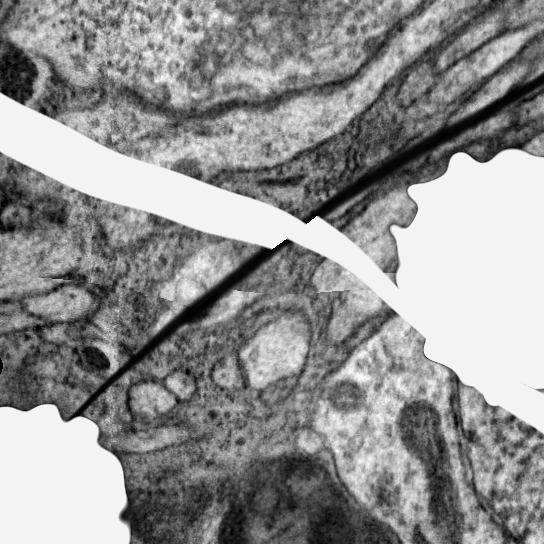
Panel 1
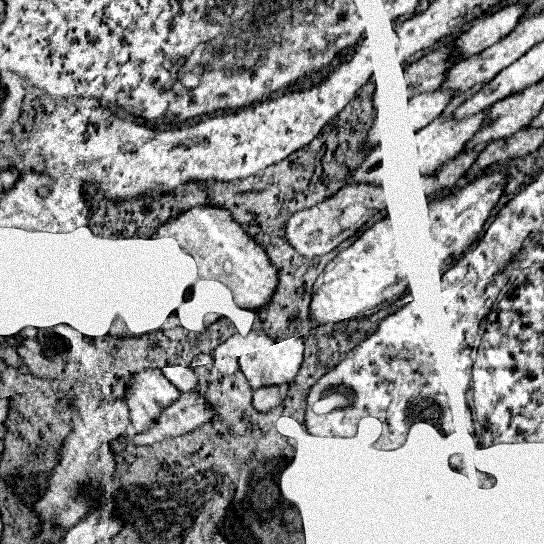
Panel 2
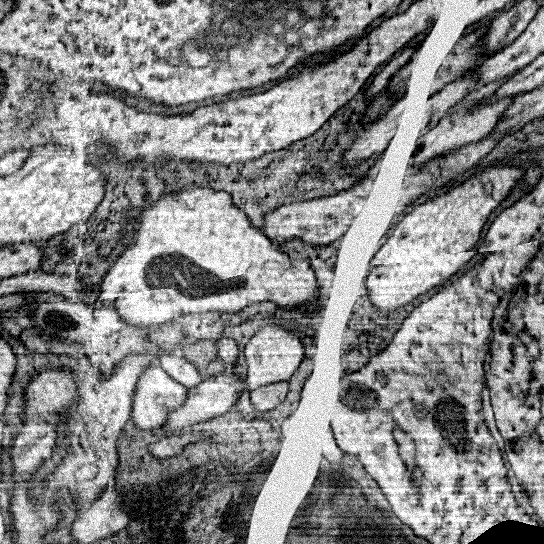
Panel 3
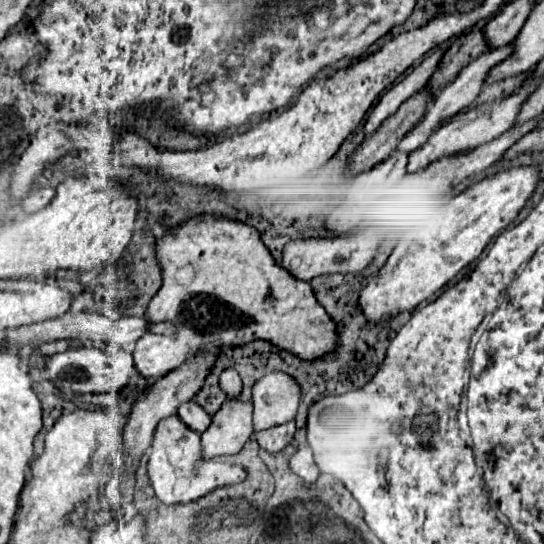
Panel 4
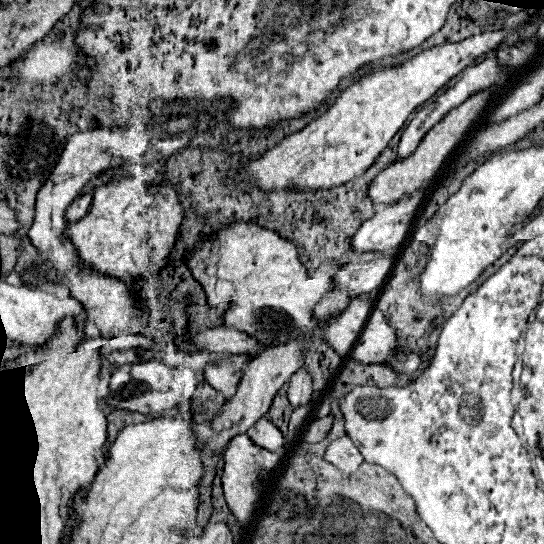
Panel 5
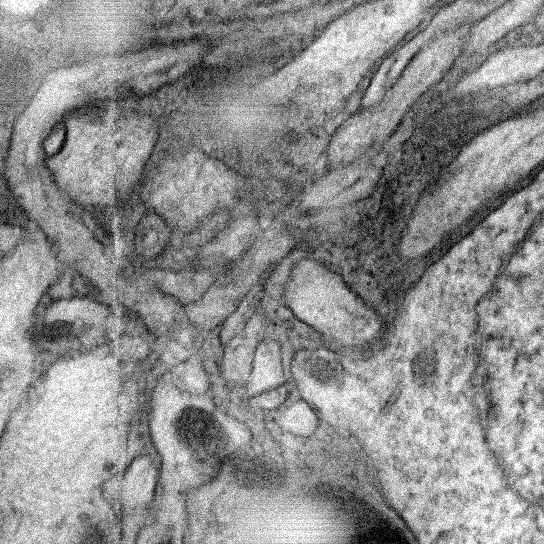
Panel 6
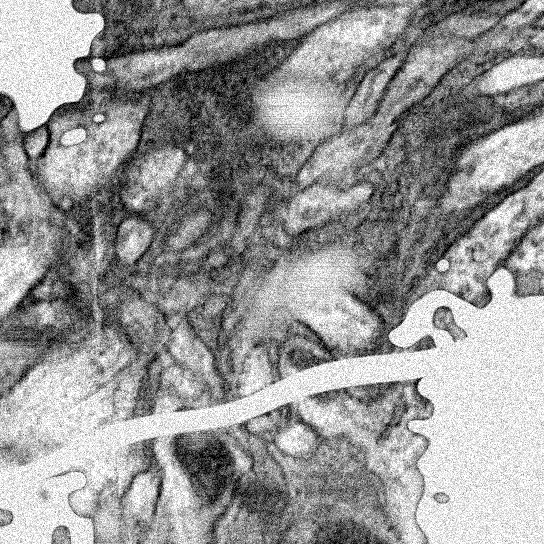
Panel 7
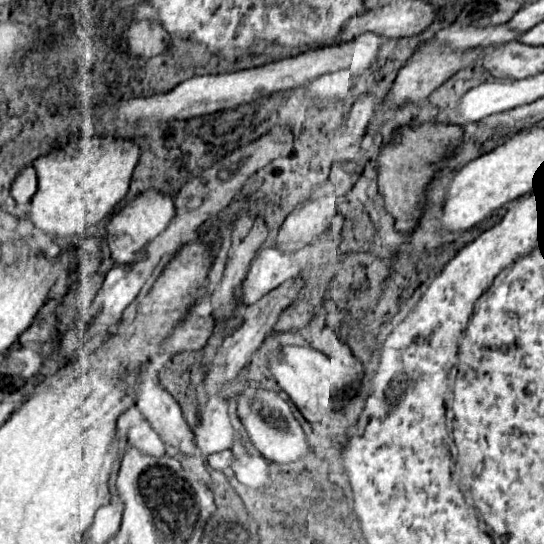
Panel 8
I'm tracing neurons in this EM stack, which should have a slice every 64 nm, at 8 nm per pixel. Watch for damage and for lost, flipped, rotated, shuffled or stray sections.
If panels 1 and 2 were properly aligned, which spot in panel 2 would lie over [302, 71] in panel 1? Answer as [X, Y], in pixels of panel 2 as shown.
[277, 78]

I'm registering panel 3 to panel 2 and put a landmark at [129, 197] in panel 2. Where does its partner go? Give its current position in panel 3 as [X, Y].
[131, 184]

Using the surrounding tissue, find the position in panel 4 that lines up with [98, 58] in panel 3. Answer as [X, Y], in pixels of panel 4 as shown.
[117, 97]

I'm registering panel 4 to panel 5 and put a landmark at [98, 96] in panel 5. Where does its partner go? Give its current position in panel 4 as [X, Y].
[65, 83]

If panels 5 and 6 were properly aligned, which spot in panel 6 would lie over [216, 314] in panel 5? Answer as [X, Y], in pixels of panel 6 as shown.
[152, 254]

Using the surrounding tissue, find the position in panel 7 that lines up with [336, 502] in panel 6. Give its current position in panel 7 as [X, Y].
[336, 524]

